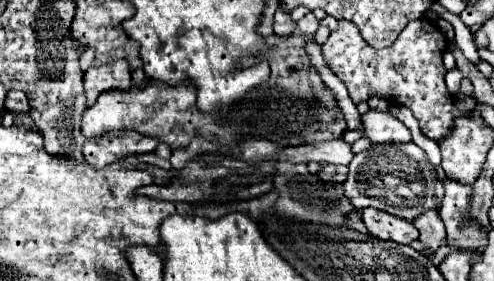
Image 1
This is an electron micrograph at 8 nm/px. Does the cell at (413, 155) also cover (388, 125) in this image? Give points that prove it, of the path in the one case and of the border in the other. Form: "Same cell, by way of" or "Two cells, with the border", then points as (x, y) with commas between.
Two cells, with the border (373, 144), (404, 144), (412, 142)

